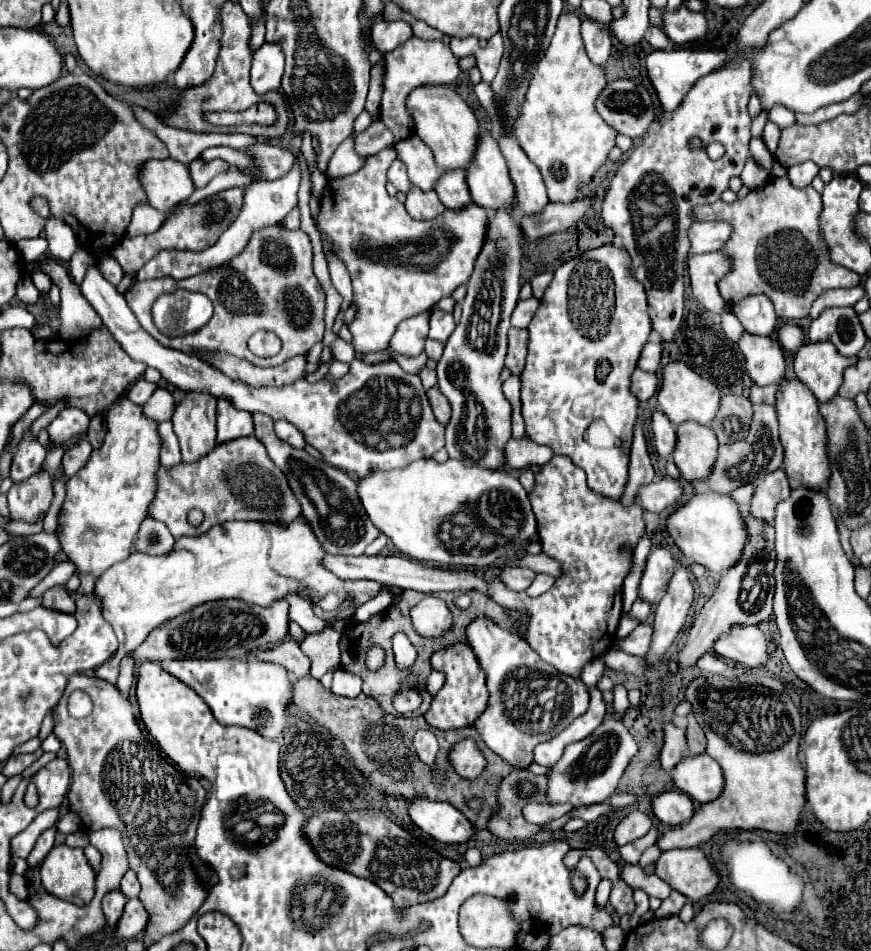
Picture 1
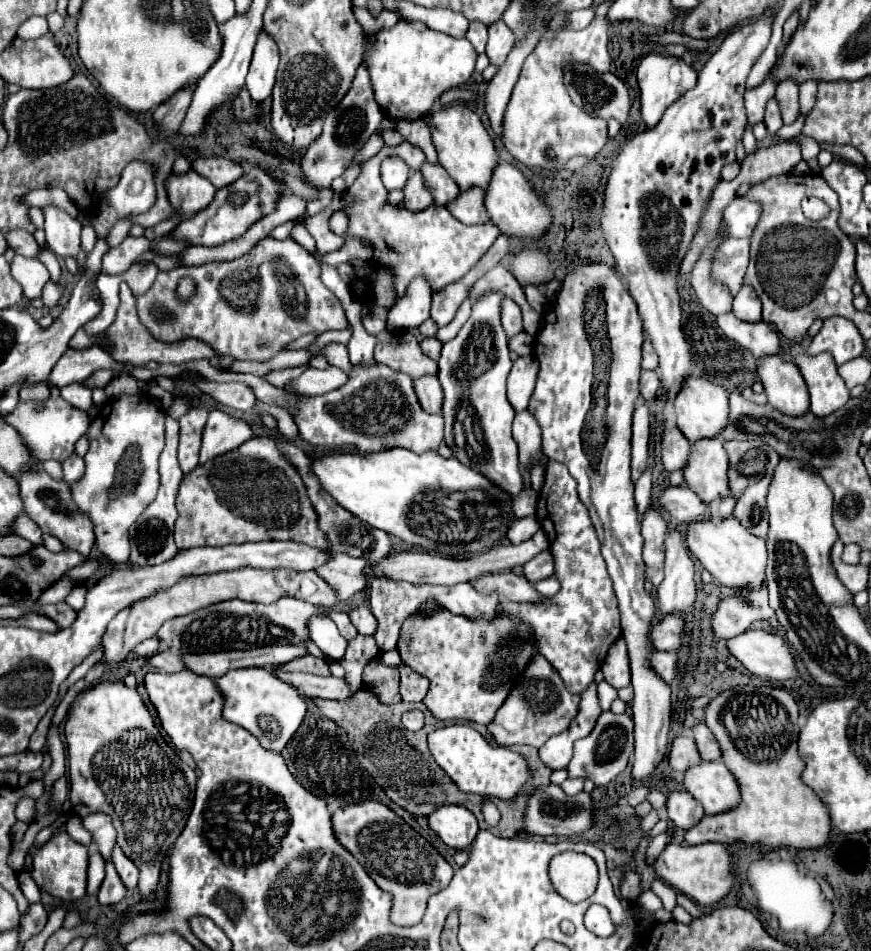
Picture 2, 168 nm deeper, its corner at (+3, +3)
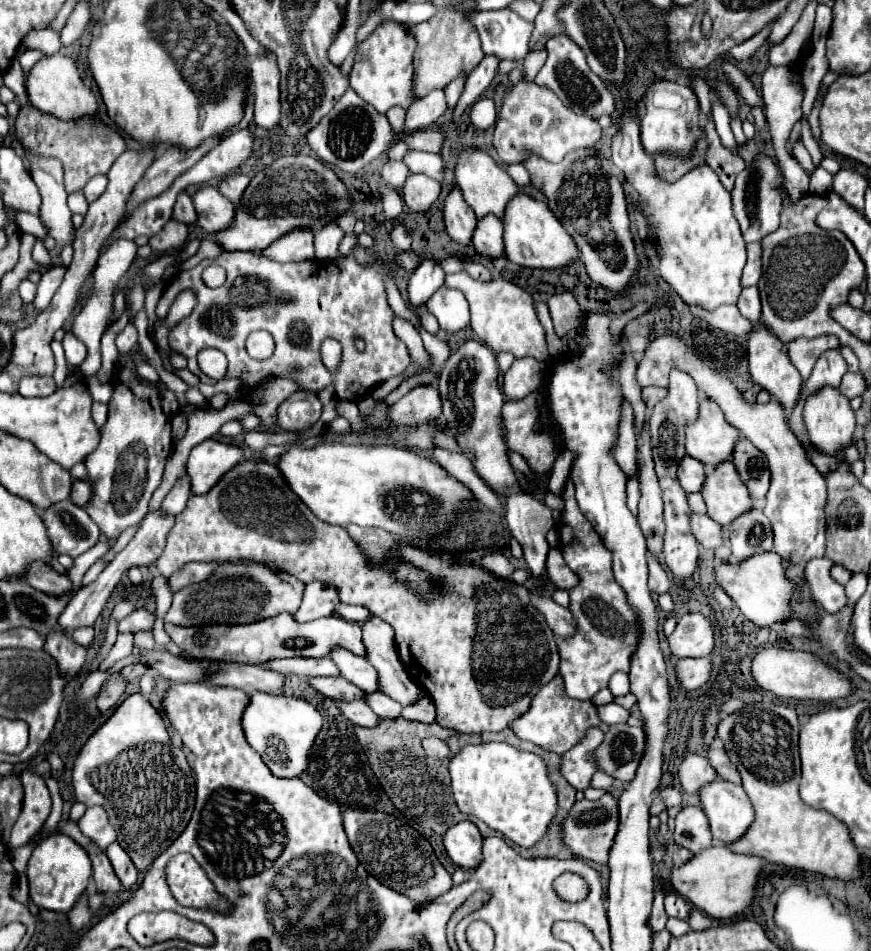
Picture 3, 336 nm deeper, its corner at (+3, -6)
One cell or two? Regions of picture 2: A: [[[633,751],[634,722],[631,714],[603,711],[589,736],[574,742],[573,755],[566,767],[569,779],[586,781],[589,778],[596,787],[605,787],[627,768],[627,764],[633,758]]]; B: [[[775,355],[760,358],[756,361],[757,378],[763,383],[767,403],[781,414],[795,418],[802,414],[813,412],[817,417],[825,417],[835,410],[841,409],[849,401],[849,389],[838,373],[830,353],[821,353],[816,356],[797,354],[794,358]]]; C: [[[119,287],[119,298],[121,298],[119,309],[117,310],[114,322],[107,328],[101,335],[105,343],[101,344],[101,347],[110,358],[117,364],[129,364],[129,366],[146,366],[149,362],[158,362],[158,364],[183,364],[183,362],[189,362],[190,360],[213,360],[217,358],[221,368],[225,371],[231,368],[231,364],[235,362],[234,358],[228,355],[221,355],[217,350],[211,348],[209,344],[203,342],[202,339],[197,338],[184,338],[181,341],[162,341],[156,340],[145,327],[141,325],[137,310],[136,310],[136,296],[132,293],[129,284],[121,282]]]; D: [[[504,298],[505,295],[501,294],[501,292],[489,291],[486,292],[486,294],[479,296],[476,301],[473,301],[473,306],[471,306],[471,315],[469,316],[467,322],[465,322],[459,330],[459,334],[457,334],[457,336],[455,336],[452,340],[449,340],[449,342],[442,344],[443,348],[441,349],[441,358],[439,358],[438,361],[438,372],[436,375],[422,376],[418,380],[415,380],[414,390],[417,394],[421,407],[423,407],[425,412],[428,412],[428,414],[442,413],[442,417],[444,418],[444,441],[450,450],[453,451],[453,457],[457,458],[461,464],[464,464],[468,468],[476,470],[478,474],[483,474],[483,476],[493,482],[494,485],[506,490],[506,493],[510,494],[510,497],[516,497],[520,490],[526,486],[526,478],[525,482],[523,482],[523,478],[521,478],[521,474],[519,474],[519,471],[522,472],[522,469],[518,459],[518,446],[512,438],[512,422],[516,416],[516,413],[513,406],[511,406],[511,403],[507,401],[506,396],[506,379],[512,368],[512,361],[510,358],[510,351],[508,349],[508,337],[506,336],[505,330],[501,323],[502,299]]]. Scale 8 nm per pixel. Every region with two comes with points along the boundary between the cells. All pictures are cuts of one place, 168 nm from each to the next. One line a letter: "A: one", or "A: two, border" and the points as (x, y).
A: one
B: two, border (791, 358), (804, 379), (809, 396), (810, 411)
C: one
D: two, border (436, 374), (443, 393), (442, 412)

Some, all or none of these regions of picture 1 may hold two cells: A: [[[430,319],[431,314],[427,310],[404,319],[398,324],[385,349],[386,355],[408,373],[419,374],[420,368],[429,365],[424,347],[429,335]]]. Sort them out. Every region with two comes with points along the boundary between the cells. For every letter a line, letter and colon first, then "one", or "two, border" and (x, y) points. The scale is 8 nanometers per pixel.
A: two, border (389, 345), (393, 350), (402, 354), (415, 355), (422, 350), (424, 351)

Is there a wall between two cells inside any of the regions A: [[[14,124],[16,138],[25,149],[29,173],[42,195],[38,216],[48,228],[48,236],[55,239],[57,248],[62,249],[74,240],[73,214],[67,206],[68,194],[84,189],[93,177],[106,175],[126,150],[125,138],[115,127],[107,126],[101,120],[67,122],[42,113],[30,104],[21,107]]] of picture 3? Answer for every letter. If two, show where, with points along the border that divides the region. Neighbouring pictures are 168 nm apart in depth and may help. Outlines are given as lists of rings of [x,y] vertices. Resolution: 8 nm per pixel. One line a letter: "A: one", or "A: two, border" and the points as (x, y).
A: two, border (25, 149), (40, 156), (56, 157), (61, 162), (63, 168), (62, 183), (68, 193)

